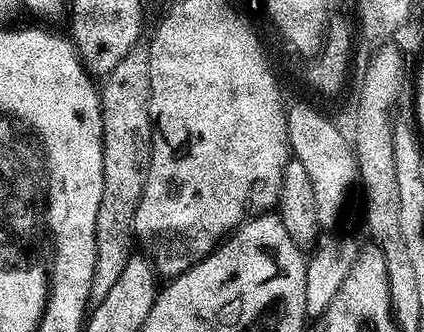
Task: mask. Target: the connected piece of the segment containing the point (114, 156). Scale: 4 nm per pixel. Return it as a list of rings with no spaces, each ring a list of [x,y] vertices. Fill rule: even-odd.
[[[137,46],[114,70],[108,73],[100,84],[102,97],[102,145],[104,146],[104,194],[100,198],[100,210],[96,214],[96,274],[93,275],[90,291],[91,305],[104,302],[108,290],[120,278],[124,266],[132,258],[130,252],[136,248],[134,219],[136,206],[144,194],[144,182],[148,178],[150,155],[154,149],[154,123],[150,121],[150,99],[152,98],[152,66],[150,50]]]

